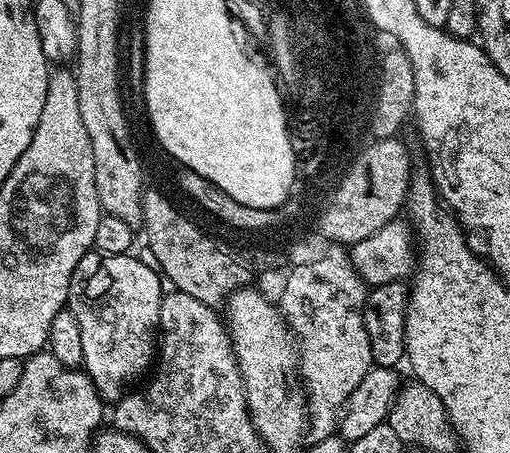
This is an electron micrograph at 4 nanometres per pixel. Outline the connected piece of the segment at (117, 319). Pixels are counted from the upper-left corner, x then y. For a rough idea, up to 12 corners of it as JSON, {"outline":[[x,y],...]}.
{"outline":[[133,253],[70,277],[82,366],[106,404],[156,358],[164,282]]}

